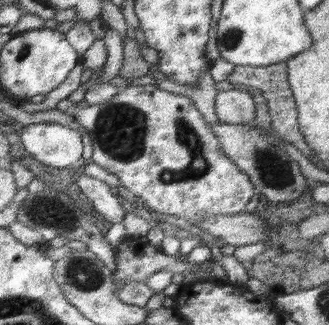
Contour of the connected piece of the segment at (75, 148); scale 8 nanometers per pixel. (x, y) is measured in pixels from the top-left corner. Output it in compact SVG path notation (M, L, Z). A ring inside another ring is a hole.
M38 122L19 127L18 130L25 150L53 171L74 167L82 157L81 134L72 128Z

